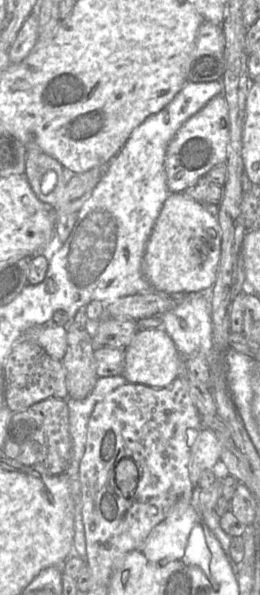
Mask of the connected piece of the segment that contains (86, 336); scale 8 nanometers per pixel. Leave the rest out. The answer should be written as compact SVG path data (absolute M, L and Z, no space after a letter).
M73 322L67 329L67 351L63 358L69 398L81 400L94 389L98 375L93 339L89 332L78 329Z

